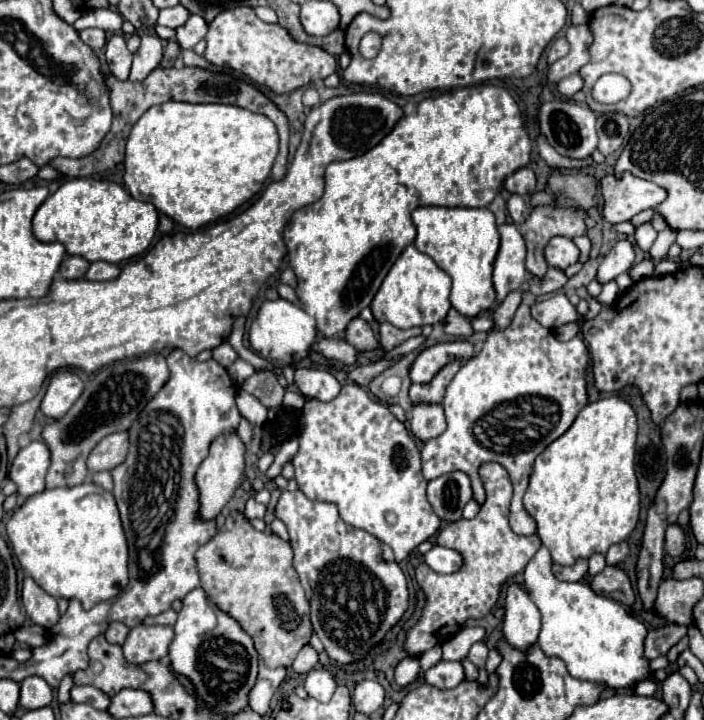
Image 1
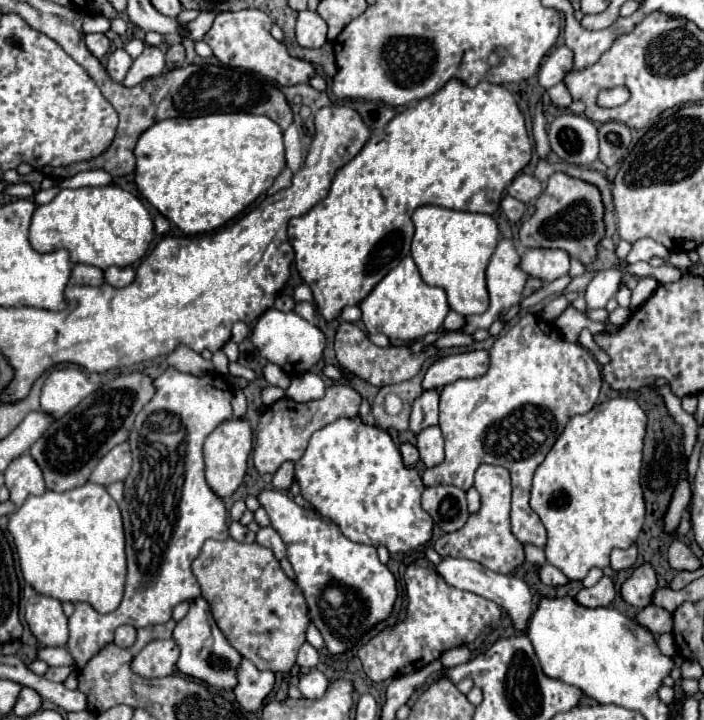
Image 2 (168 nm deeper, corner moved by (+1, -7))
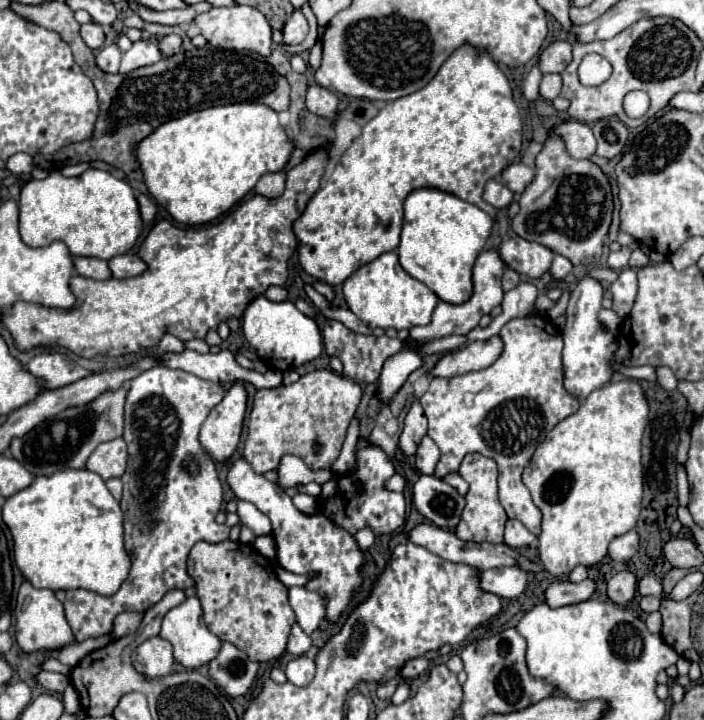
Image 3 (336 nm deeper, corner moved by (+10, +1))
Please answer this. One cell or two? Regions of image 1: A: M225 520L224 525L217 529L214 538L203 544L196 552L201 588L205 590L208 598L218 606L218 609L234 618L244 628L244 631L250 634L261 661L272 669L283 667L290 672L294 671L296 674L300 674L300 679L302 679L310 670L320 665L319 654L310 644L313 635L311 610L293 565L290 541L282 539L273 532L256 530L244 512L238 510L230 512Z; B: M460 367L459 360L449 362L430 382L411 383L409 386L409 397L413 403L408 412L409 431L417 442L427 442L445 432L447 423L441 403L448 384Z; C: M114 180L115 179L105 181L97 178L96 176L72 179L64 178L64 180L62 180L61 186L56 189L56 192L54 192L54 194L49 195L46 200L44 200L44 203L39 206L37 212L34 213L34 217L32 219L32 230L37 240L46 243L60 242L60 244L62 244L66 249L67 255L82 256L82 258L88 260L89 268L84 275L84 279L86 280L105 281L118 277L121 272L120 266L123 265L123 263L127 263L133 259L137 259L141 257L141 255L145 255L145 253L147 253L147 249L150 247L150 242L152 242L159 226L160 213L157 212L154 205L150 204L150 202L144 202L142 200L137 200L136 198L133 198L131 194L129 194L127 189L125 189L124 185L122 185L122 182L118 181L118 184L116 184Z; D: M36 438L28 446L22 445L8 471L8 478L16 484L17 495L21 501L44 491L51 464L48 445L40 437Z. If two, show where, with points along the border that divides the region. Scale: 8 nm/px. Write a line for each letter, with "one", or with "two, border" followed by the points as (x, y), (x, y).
A: two, border (309, 643), (295, 655), (289, 667), (290, 669)
B: two, border (440, 403), (417, 401), (413, 404)
C: two, border (89, 263), (100, 260), (116, 263), (119, 266)
D: one

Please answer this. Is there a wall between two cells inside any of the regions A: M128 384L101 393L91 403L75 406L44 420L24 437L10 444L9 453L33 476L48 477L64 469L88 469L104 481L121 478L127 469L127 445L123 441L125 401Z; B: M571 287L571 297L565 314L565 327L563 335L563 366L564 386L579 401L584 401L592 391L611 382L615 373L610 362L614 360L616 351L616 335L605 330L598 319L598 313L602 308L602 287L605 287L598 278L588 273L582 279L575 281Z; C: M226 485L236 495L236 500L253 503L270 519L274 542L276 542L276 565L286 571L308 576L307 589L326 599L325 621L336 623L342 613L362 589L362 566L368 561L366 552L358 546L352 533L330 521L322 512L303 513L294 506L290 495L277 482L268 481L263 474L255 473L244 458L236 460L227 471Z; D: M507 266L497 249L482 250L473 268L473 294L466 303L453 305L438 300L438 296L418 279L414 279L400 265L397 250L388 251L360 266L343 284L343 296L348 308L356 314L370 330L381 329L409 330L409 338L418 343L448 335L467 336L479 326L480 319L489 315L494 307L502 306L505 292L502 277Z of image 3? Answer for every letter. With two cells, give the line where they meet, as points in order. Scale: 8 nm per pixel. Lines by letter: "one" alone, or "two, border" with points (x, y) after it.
A: two, border (122, 438), (117, 436), (101, 442), (87, 457), (85, 467)
B: one
C: one
D: two, border (439, 300), (431, 312), (430, 320), (426, 324), (413, 326), (409, 330)

